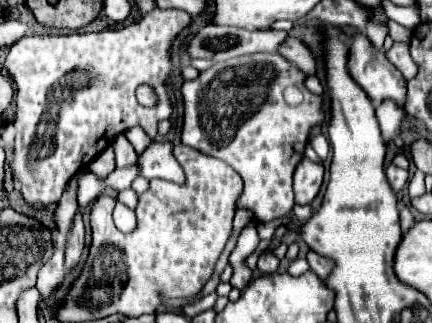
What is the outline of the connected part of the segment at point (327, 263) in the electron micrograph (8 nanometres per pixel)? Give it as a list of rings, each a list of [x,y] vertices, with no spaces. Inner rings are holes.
[[[309,252],[307,254],[307,260],[309,260],[309,266],[311,266],[311,270],[319,276],[319,278],[327,278],[329,274],[331,274],[331,268],[335,266],[335,262],[331,260],[331,258],[325,258],[325,256],[319,256],[317,252]]]

